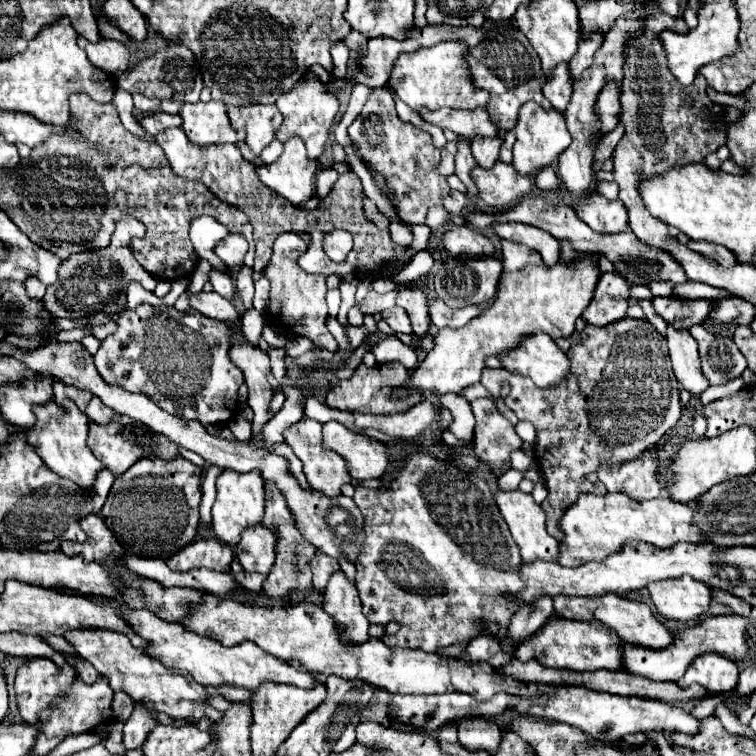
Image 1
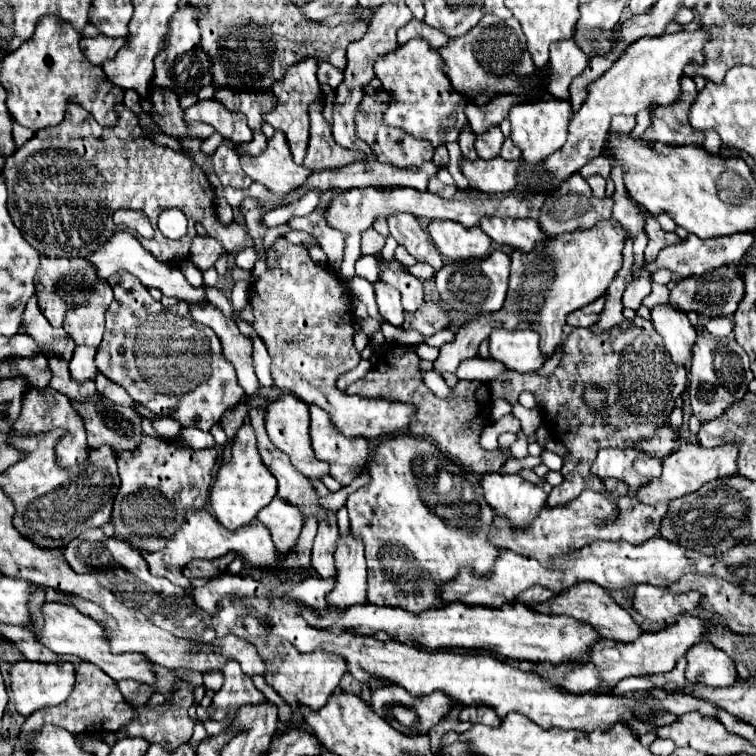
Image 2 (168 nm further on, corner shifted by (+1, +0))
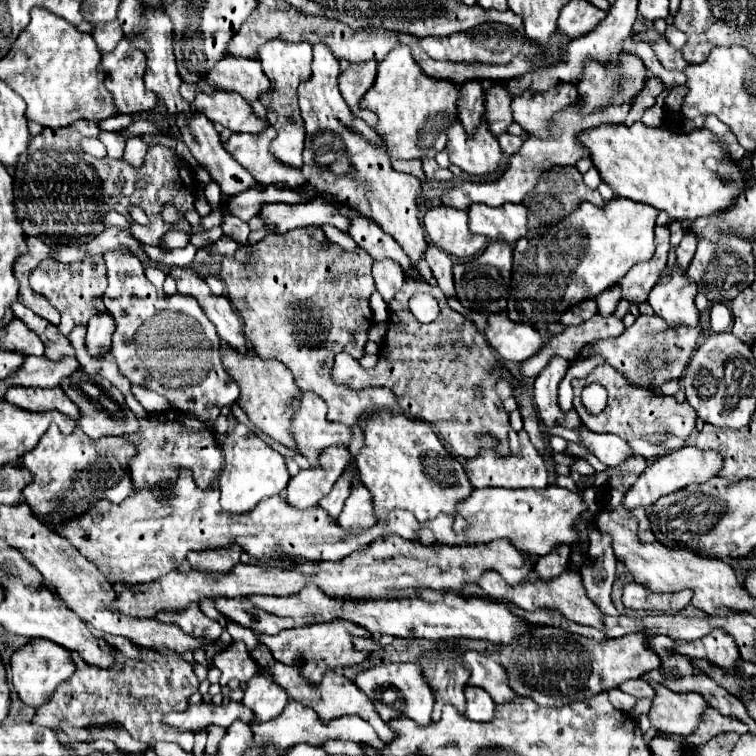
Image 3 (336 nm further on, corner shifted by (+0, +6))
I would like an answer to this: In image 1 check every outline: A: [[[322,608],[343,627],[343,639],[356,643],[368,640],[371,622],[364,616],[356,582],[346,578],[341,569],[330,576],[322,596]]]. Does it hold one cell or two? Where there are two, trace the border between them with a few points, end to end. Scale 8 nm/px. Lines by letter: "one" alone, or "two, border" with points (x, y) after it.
A: one

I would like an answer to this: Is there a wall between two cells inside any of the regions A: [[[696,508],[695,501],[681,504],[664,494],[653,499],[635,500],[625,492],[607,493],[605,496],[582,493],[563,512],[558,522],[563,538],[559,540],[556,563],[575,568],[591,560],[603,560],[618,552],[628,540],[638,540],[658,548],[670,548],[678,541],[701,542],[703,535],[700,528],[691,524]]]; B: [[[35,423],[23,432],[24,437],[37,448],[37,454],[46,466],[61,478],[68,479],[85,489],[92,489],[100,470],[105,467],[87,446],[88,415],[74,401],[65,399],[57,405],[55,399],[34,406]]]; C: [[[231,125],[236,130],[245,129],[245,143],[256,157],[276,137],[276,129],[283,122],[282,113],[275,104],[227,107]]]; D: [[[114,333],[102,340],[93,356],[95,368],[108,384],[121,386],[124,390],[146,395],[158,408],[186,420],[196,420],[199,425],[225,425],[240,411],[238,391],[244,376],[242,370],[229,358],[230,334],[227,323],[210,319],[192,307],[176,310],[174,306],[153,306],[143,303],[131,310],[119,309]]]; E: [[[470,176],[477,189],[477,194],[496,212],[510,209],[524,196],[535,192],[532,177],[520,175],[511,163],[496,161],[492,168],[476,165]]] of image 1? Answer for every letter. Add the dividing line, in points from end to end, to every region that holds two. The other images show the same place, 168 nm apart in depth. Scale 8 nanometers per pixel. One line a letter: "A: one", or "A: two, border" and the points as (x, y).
A: one
B: one
C: one
D: one
E: one

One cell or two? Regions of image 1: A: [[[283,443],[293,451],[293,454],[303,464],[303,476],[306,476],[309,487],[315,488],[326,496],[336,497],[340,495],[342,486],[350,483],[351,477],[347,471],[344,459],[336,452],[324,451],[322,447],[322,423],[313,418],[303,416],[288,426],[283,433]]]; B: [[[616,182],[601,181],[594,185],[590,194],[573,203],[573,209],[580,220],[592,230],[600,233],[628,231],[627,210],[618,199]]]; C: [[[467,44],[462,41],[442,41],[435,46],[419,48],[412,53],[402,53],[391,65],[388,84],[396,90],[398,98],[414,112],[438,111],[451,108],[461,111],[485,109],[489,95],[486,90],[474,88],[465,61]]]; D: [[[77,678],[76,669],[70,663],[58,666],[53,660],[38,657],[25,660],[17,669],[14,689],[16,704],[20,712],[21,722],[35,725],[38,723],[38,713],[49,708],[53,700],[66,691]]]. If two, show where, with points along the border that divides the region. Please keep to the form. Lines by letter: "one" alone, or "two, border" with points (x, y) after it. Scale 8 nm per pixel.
A: one
B: two, border (592, 189), (608, 199), (617, 199)
C: one
D: one

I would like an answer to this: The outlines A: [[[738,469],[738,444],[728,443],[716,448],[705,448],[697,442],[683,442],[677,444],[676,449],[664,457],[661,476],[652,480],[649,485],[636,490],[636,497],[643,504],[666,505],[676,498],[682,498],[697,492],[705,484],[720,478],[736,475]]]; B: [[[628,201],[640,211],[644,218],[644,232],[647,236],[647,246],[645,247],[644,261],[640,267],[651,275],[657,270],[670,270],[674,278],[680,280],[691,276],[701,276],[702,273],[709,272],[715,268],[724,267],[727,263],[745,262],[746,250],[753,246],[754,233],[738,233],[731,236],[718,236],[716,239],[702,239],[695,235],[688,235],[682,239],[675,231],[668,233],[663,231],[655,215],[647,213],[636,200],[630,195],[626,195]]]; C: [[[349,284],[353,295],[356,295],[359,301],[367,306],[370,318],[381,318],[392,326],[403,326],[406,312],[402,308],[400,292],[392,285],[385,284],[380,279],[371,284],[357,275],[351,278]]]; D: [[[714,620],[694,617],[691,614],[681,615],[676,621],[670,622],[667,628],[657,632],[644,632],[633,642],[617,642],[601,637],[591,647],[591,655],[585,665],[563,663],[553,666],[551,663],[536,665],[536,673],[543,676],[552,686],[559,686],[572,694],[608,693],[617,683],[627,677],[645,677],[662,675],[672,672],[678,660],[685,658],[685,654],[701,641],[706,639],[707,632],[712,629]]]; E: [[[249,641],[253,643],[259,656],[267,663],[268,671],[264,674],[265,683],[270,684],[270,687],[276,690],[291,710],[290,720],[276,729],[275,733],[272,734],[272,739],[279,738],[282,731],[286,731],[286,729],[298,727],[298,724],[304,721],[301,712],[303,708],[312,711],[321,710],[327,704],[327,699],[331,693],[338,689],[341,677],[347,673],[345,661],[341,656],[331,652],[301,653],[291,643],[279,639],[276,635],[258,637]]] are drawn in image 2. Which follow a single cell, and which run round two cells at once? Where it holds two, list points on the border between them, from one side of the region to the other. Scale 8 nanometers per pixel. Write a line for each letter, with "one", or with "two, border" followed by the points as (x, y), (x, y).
A: one
B: two, border (682, 241), (666, 245), (657, 253), (654, 259), (644, 261)
C: two, border (374, 284), (373, 291), (380, 317)
D: one
E: one

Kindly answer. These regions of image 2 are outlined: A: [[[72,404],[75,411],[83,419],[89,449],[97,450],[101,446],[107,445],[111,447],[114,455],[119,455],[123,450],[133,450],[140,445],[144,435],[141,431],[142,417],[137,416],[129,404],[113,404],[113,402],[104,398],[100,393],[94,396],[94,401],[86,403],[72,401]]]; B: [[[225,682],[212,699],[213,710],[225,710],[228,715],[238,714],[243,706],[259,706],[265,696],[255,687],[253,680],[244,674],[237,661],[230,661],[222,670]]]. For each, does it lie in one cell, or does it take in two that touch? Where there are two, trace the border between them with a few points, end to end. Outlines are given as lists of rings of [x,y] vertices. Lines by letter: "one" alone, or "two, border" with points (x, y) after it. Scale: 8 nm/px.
A: one
B: one

